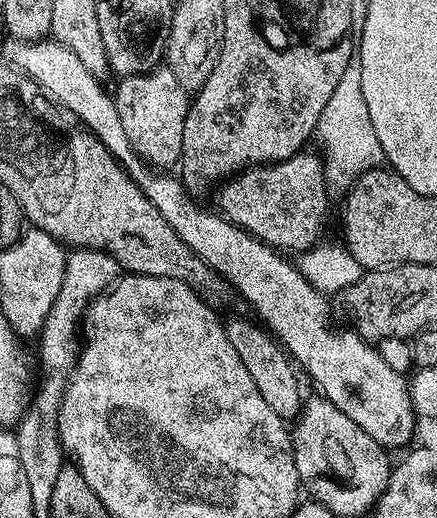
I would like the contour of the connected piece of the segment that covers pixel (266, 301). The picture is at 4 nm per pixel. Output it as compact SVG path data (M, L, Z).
M42 41L21 45L17 49L16 66L36 80L58 103L74 111L97 139L103 141L105 148L115 156L127 174L144 186L145 196L173 224L177 236L257 310L284 350L305 366L310 377L317 382L321 390L318 392L335 405L335 409L347 413L347 417L351 417L351 421L355 421L355 425L359 425L359 429L363 429L363 433L371 436L381 447L392 449L403 446L412 437L413 426L419 423L409 392L410 380L388 368L376 346L370 345L355 331L328 331L326 296L313 288L294 264L292 267L279 256L282 254L248 231L241 230L236 223L197 211L196 205L189 203L188 197L183 194L180 183L169 176L172 174L150 173L129 147L116 102L110 94L108 97L99 89L98 78L83 69L83 63L66 47L56 41Z

